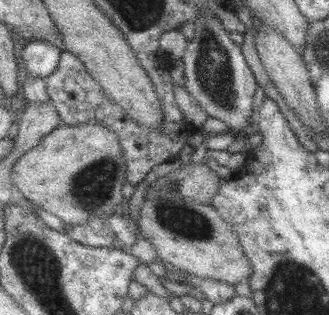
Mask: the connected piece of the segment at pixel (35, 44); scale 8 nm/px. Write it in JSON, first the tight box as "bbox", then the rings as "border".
{"bbox":[23,40,65,78],"border":[[[32,40],[23,49],[26,74],[47,78],[59,68],[65,49],[49,40]]]}

